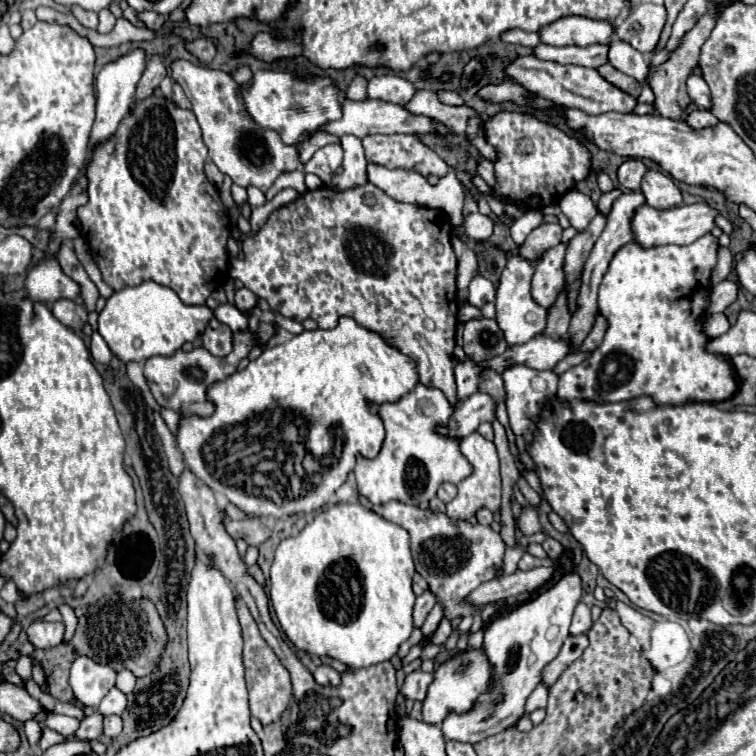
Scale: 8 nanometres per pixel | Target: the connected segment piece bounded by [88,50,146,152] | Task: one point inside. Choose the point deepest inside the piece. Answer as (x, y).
(115, 86)

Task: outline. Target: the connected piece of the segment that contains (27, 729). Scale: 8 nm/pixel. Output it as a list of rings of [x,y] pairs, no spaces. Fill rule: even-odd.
[[[28,720],[24,723],[24,733],[28,738],[28,742],[30,742],[30,746],[38,746],[38,742],[42,738],[42,726],[34,720]]]

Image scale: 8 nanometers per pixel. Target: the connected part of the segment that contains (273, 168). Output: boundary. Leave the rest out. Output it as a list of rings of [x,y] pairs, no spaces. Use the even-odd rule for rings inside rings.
[[[174,60],[168,68],[172,80],[182,86],[192,102],[192,110],[202,128],[202,138],[208,146],[210,160],[220,168],[220,172],[228,174],[234,184],[244,188],[256,186],[266,192],[280,174],[300,168],[300,144],[284,144],[278,132],[260,128],[252,116],[244,112],[244,104],[240,104],[240,92],[236,92],[238,84],[230,74],[192,64],[188,60]]]

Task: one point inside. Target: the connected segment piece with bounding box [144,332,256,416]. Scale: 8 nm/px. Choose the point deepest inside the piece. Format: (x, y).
(180, 382)

